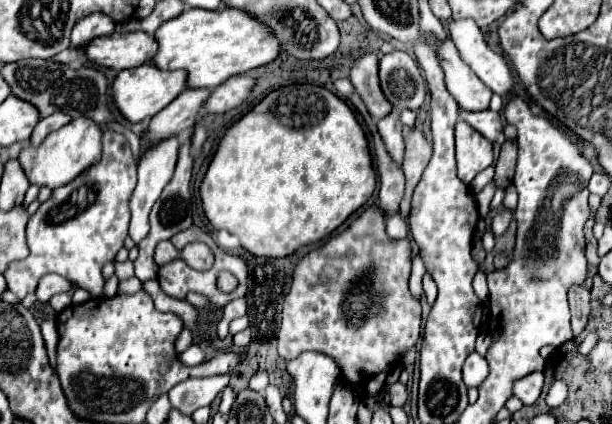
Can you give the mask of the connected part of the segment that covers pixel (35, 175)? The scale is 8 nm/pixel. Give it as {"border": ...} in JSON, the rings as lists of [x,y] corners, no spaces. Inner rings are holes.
{"border":[[[73,119],[59,131],[53,131],[37,149],[21,149],[19,153],[19,163],[31,183],[37,183],[39,187],[61,187],[79,177],[87,167],[95,165],[99,161],[103,143],[101,143],[103,127],[95,123],[93,119]]]}

